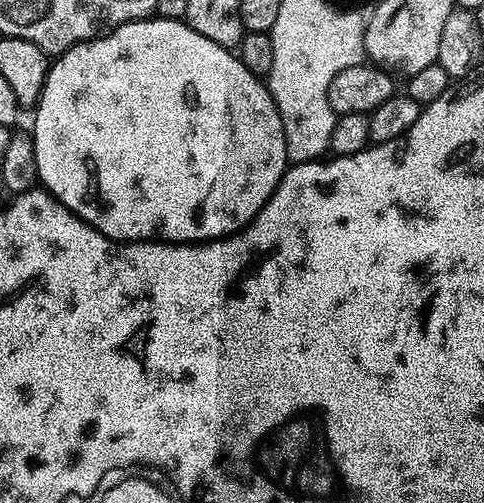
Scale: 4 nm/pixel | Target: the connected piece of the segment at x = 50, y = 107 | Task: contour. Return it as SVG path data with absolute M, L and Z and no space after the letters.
M149 16L139 22L127 22L90 42L78 42L64 51L49 65L34 113L36 123L30 129L30 137L34 144L39 185L53 194L63 206L70 208L72 214L89 222L98 232L113 238L115 242L159 240L195 244L226 238L251 222L290 165L280 113L267 85L248 71L229 47L214 44L214 40L206 40L206 36L194 32L194 28L190 28L187 22L174 18Z

